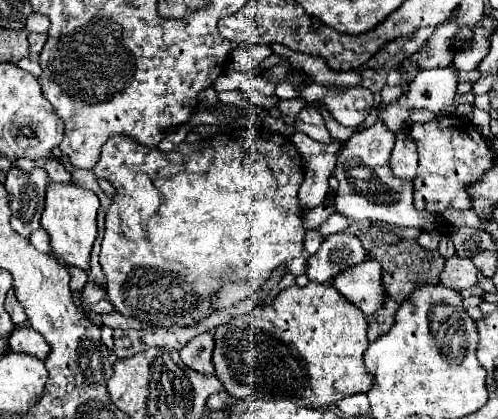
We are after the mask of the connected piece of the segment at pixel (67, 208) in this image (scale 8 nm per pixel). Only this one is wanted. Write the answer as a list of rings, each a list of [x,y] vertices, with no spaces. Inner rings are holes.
[[[49,183],[47,185],[41,227],[49,233],[51,249],[55,255],[59,255],[59,259],[63,263],[81,267],[85,271],[89,269],[89,253],[91,253],[93,241],[97,237],[97,223],[95,223],[97,209],[99,209],[99,197],[93,191],[89,191],[77,183],[69,183],[69,185]]]

